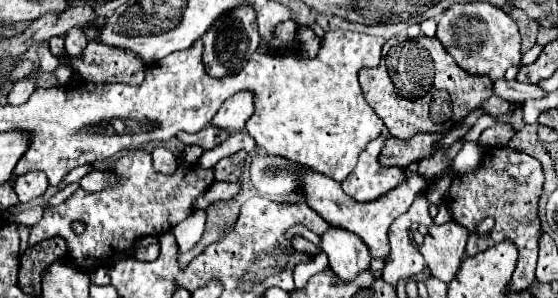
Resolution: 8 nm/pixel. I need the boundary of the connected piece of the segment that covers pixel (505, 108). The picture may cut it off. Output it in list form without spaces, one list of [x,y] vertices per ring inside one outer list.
[[[489,97],[489,101],[487,103],[483,103],[481,105],[489,115],[497,115],[497,117],[501,117],[501,115],[505,115],[505,113],[511,113],[515,107],[509,103],[509,101],[503,101],[503,99],[499,99],[499,97]]]

